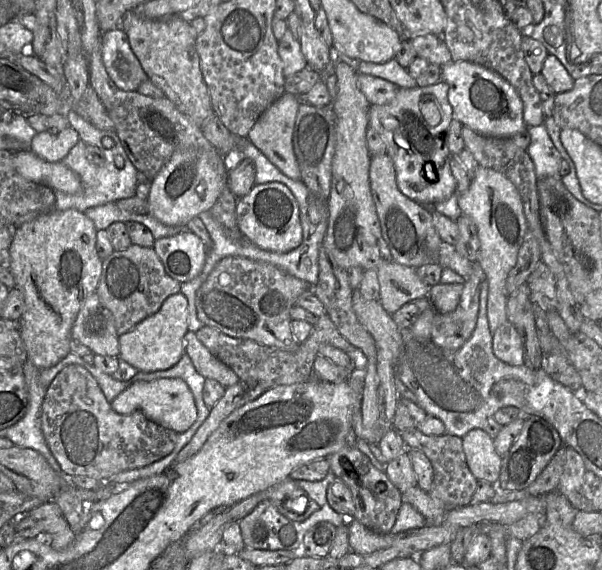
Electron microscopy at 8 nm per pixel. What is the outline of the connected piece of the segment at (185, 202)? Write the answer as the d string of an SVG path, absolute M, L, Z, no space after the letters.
M239 147L225 155L218 150L174 152L151 181L147 194L149 214L168 226L186 226L191 219L211 209L226 183L228 184L229 171L242 160Z

